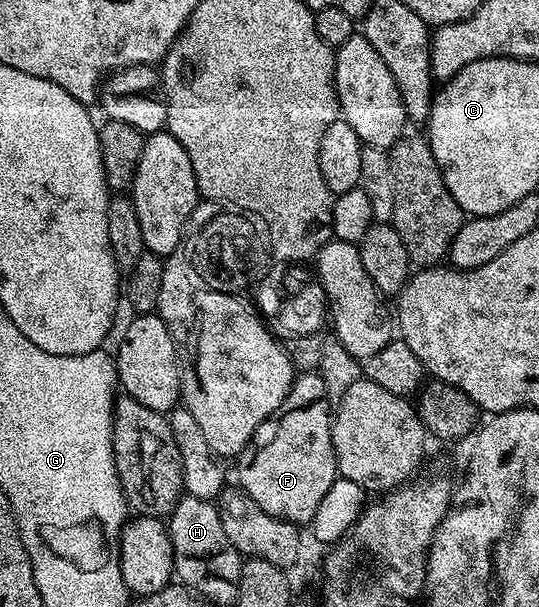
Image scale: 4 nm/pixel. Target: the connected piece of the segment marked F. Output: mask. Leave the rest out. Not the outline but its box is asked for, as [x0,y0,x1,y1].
[236,373,338,525]

